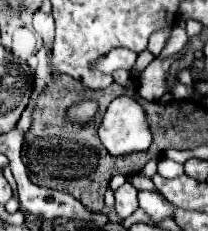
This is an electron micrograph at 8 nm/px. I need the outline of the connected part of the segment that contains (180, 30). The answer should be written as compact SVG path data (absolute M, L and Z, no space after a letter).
M179 20L177 26L173 28L173 32L171 32L171 36L169 36L169 40L167 40L163 52L161 52L161 58L167 58L167 56L179 52L179 50L185 46L187 40L189 40L189 38L187 38L187 32L185 32L185 22Z

